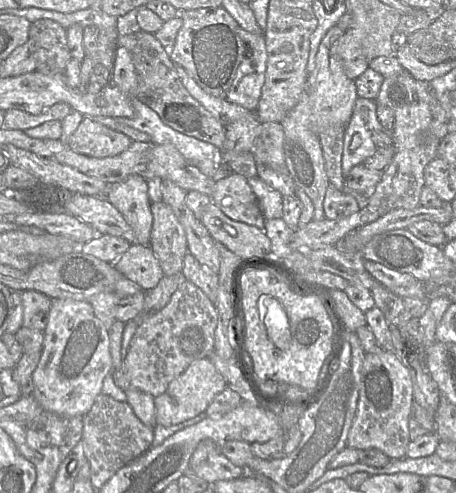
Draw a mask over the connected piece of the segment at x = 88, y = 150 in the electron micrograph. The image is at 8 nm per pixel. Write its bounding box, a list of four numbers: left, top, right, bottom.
[67,117,132,158]

